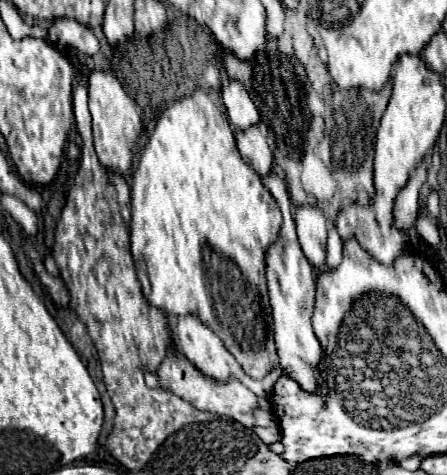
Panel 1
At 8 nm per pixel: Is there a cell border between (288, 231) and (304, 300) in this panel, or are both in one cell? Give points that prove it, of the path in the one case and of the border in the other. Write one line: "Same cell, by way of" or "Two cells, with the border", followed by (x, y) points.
Same cell, by way of (300, 298)

